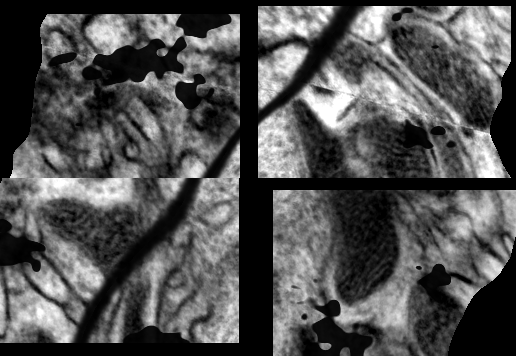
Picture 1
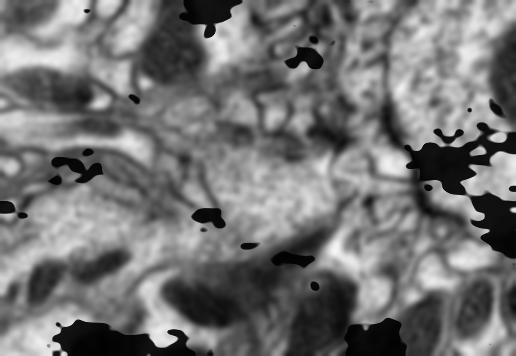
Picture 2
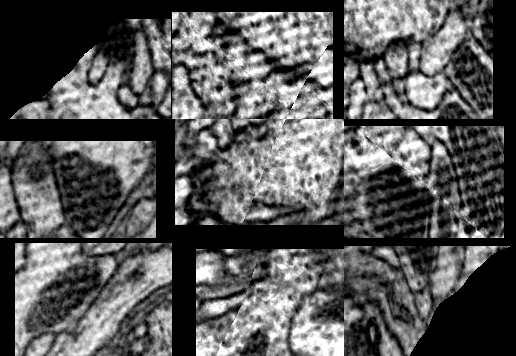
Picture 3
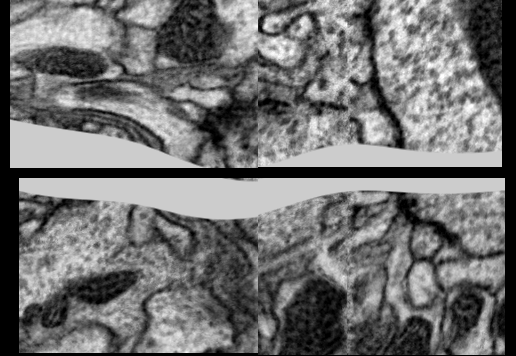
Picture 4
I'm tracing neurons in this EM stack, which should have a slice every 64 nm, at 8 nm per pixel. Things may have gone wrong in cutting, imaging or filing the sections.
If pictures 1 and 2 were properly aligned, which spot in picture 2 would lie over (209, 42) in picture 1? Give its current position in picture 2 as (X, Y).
(402, 102)

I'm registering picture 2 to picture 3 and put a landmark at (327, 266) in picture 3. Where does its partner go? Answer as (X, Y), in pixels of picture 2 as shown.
(215, 266)

